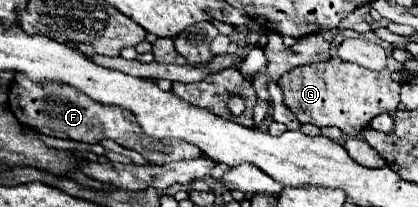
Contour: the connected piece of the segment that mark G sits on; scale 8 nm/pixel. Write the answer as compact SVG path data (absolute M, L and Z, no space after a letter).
M342 32L332 40L332 58L320 64L308 64L308 66L298 66L286 74L282 74L280 78L280 88L284 92L282 102L296 114L296 118L304 124L310 122L318 128L322 126L336 126L342 130L342 134L346 136L358 136L364 128L368 128L370 120L374 116L378 116L380 112L394 112L400 104L400 84L394 82L390 78L392 72L400 72L402 64L396 62L392 58L392 44L382 42L376 38L374 32L366 32L366 34L358 34L354 32L354 38L366 38L372 42L380 42L380 46L384 46L386 56L388 56L388 64L382 72L372 72L368 68L362 68L358 64L352 62L344 62L340 60L340 56L336 54L336 48L340 42L344 42Z

